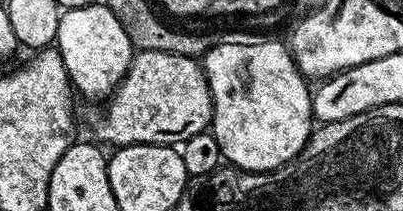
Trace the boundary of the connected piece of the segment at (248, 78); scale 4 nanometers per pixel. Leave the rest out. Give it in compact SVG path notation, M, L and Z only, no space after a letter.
M282 40L216 44L205 52L203 66L213 98L211 130L226 164L241 171L274 171L297 157L315 130L313 96Z

